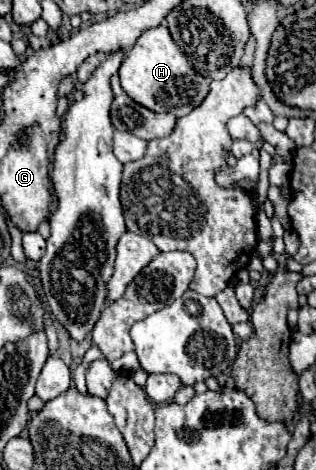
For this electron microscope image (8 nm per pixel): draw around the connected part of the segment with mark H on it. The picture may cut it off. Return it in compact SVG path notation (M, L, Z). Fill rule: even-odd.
M166 24L146 30L130 52L126 52L120 66L120 84L124 92L140 106L152 112L168 112L176 118L190 114L208 96L210 80L196 72L180 46L172 40Z

